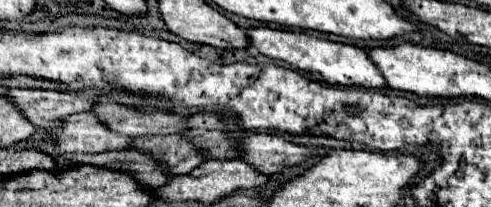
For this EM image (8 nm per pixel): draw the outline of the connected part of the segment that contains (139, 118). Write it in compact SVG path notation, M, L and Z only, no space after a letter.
M96 103L92 113L114 133L126 137L144 137L144 135L170 135L186 129L186 119L174 113L140 113L136 109L116 105L116 103Z

